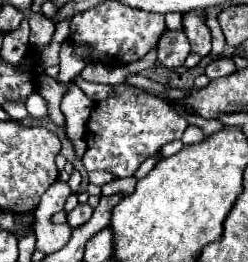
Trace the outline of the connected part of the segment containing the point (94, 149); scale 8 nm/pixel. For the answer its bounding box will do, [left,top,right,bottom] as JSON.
[84,83,188,177]

